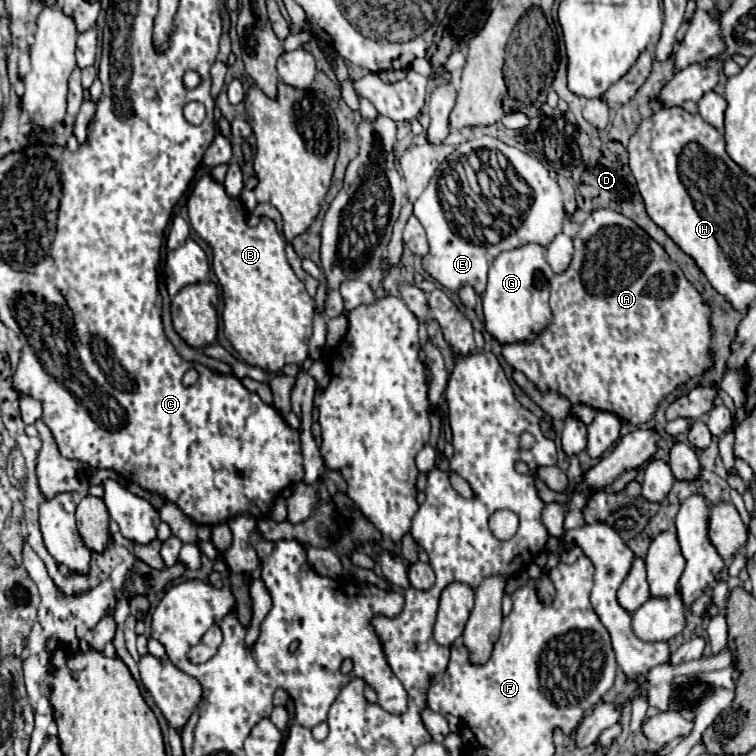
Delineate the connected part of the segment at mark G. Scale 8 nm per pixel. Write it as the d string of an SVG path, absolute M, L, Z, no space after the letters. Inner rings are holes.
M525 244L521 248L501 252L495 262L489 268L489 282L487 282L487 292L483 296L483 316L485 316L485 330L499 342L499 344L509 344L509 342L529 342L529 338L537 338L545 326L549 326L551 310L549 310L549 282L553 278L553 270L545 260L545 248L539 244Z

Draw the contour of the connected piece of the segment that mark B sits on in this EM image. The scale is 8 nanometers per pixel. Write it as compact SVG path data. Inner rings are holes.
M209 176L199 178L193 186L193 192L187 200L187 210L193 230L213 248L213 270L223 288L225 302L221 318L231 346L247 364L259 366L267 372L279 372L285 364L303 364L303 360L309 356L307 346L313 332L315 300L307 294L303 282L291 270L285 256L285 240L277 232L275 224L269 218L261 218L255 228L247 226L247 212L241 200L229 198L223 184L217 184Z

